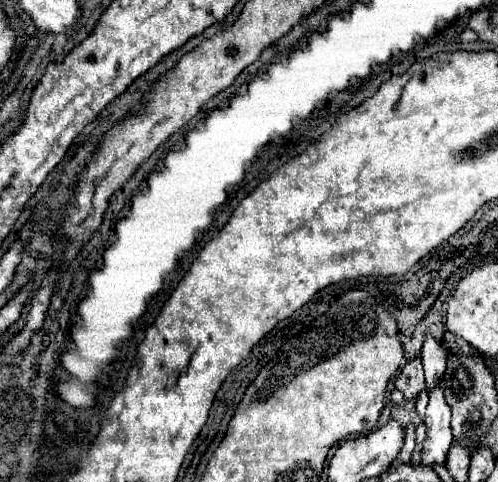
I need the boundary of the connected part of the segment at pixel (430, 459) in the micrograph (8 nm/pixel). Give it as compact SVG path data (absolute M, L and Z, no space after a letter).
M439 382L429 392L429 404L425 412L425 426L427 438L423 442L423 462L421 464L445 464L447 450L453 442L451 434L451 406L443 396L443 384Z

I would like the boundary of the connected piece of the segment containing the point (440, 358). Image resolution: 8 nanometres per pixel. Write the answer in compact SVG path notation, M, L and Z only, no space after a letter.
M431 334L425 336L423 340L423 348L421 348L421 358L423 358L423 368L425 368L425 388L433 388L439 378L445 372L445 364L447 364L447 356L449 350L445 348L443 342L439 342L437 338L433 338Z

